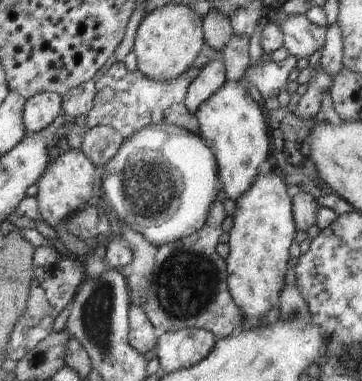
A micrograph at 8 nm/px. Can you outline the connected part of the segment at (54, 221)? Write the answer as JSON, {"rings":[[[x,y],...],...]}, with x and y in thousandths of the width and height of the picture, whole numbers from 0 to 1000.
{"rings":[[[191,391],[177,404],[166,404],[149,428],[122,446],[102,475],[108,488],[97,514],[113,572],[152,601],[152,612],[155,596],[171,580],[182,580],[196,564],[224,564],[221,543],[232,543],[249,528],[260,472],[271,457],[271,438],[221,391]]]}

